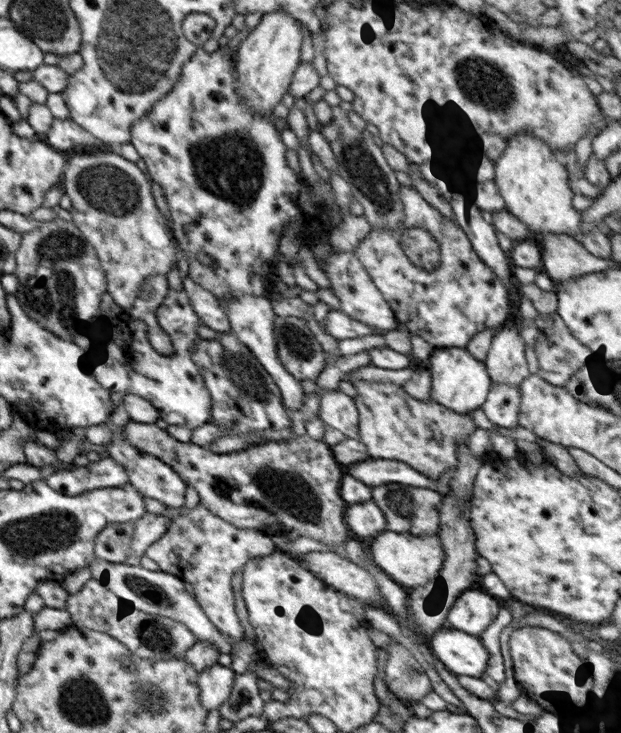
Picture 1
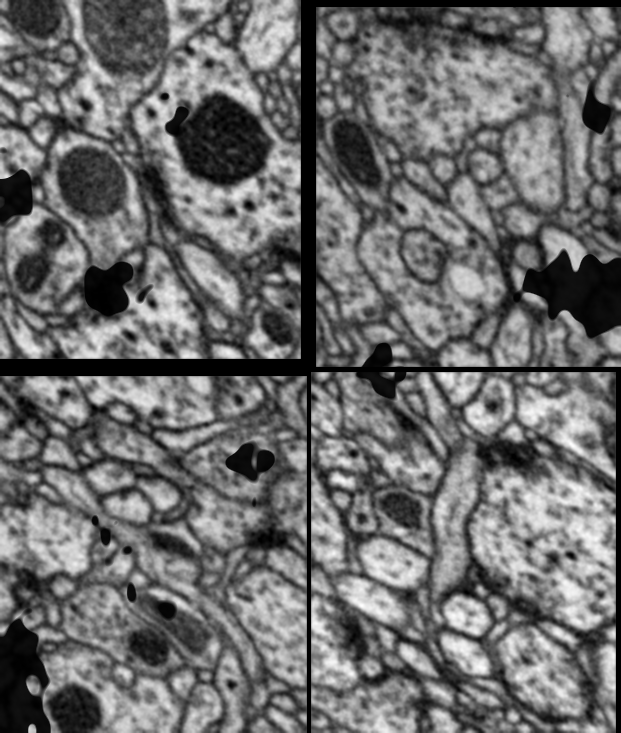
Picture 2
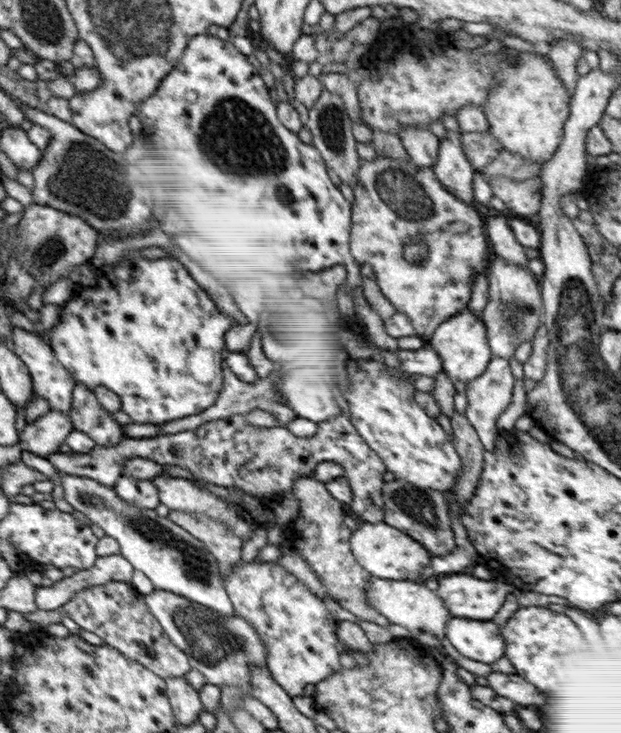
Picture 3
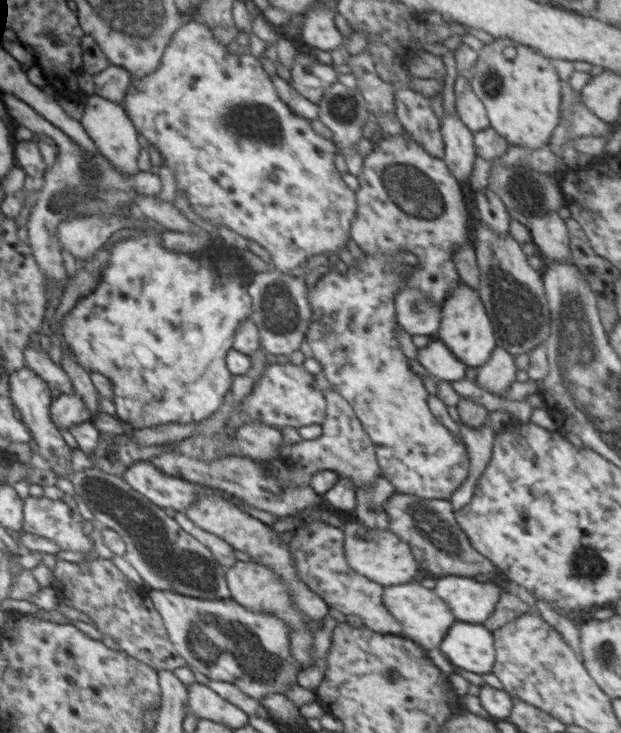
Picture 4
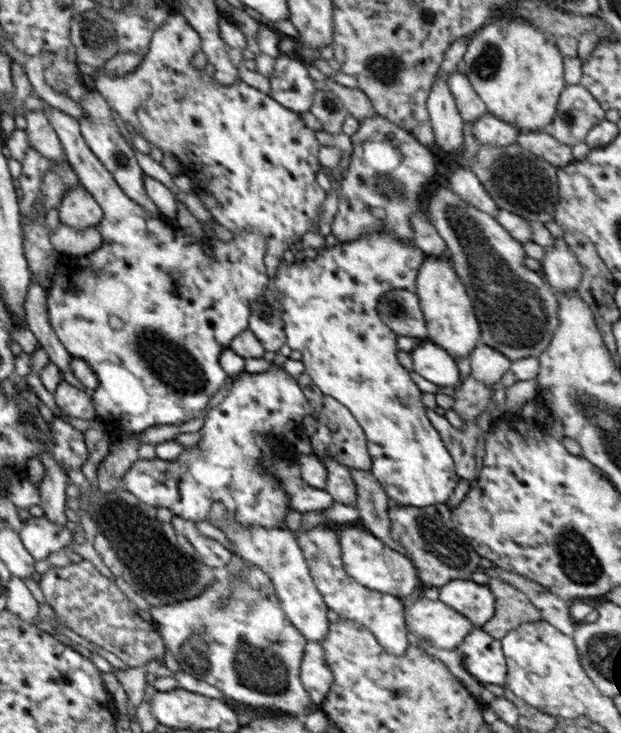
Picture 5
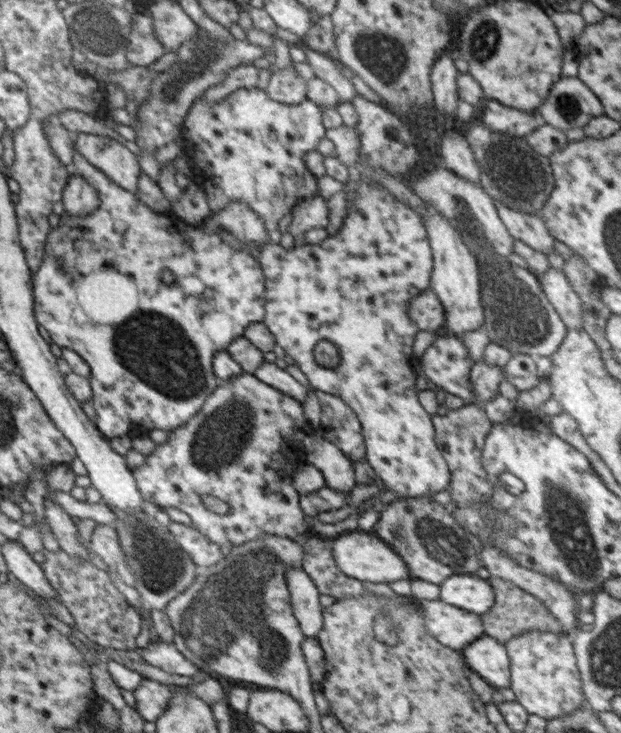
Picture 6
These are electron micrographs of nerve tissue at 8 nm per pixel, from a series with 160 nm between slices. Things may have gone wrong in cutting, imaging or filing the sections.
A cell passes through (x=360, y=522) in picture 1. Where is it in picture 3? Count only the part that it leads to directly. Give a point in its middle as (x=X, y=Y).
(x=263, y=461)

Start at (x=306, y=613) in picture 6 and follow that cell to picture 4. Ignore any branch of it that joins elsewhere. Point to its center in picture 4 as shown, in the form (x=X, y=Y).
(x=217, y=516)

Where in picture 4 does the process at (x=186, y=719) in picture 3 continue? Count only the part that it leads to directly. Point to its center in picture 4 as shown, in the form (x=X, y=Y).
(x=174, y=694)

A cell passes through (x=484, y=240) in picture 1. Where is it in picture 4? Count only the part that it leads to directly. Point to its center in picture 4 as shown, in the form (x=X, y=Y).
(x=459, y=157)

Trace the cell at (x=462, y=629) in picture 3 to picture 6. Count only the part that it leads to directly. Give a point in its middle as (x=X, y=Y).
(x=489, y=660)

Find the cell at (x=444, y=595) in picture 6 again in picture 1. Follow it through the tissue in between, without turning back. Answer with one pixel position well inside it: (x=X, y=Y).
(x=475, y=612)

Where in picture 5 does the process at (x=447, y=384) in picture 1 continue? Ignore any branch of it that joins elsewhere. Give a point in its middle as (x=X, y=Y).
(x=453, y=326)

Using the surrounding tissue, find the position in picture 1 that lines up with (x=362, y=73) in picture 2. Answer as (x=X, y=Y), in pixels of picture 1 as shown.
(x=357, y=67)

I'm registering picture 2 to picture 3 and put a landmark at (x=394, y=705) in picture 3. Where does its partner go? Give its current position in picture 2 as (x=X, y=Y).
(x=391, y=712)

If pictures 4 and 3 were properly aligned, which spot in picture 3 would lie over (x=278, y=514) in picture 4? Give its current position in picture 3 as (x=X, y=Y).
(x=272, y=507)

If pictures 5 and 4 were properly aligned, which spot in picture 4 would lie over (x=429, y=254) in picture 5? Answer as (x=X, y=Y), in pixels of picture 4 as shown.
(x=448, y=251)

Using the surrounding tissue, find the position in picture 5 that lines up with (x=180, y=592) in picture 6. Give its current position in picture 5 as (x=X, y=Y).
(x=177, y=598)

